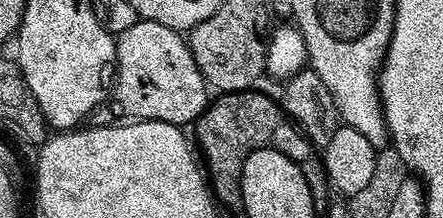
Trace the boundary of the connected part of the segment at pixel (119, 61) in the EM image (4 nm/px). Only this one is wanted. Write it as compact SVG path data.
M139 20L128 31L116 37L116 80L112 85L112 97L127 113L127 118L135 121L163 121L179 127L189 126L197 122L198 117L208 104L208 86L204 75L200 75L200 67L196 67L196 59L192 59L187 38L179 30L164 27L164 23L152 23Z

